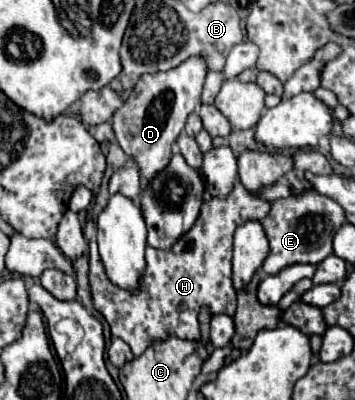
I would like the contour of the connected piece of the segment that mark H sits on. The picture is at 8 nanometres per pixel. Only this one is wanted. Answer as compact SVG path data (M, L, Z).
M236 182L232 194L226 200L212 198L202 204L196 224L170 248L156 250L146 248L146 272L142 278L140 294L130 294L114 286L100 262L98 244L96 244L96 222L88 220L84 236L90 246L90 290L94 308L104 314L110 324L112 336L122 338L134 352L140 356L152 342L166 340L170 336L200 340L200 322L198 312L202 306L208 306L210 316L226 314L234 316L236 312L236 292L232 286L232 242L238 224L250 220L264 220L270 212L270 202L260 198L256 192L248 192L240 182Z

